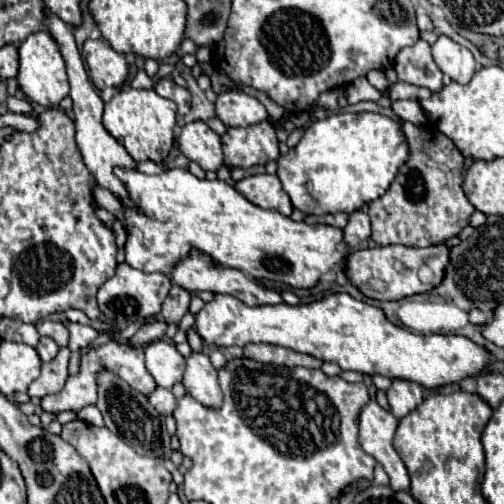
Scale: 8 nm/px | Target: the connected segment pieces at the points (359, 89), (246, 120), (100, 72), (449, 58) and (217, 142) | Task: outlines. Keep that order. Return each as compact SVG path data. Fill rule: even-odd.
M357 78L355 82L351 82L347 86L347 102L349 104L357 104L361 100L373 100L377 102L381 98L381 92L377 88L373 88L367 78Z
M243 92L219 94L215 100L215 112L227 126L251 126L269 118L265 106L257 98Z
M87 40L83 54L89 66L89 76L97 88L121 86L129 76L129 66L125 58L115 52L105 40Z
M449 36L437 38L437 42L433 44L433 60L443 74L459 84L467 84L473 74L482 68L465 46L453 42Z
M191 122L179 132L179 148L181 152L197 162L203 170L217 172L223 166L223 150L221 136L213 132L205 122Z

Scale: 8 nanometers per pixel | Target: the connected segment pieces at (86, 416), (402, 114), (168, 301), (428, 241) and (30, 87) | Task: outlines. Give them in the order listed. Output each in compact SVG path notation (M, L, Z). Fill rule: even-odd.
M87 406L87 408L83 408L81 412L77 412L77 416L79 416L81 420L93 424L93 426L105 426L103 416L101 416L101 412L97 410L97 406Z
M395 100L391 104L391 110L403 120L403 122L413 122L415 126L421 126L427 122L423 108L417 100Z
M173 284L173 288L169 290L169 296L163 302L161 318L171 324L179 324L181 316L189 310L189 300L191 300L191 292Z
M441 132L429 134L409 134L407 142L411 146L411 156L405 166L399 168L397 178L391 188L377 200L369 202L369 218L373 226L371 238L379 246L403 244L403 246L433 246L441 244L469 224L475 212L473 204L463 194L465 160L451 138ZM429 158L429 164L425 162Z
M47 30L31 34L25 42L19 46L19 88L23 94L31 100L37 102L45 108L57 106L67 94L69 94L69 80L65 72L65 60L61 56L59 44L53 40L53 36Z

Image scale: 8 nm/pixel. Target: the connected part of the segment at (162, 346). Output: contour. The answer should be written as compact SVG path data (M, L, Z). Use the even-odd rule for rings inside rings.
M157 340L145 346L145 362L155 382L167 390L181 382L181 374L185 372L185 358L177 352L175 344L165 340Z

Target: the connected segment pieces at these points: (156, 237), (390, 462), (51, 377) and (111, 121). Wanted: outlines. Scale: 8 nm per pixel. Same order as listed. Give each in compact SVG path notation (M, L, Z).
M115 168L115 174L127 186L139 212L125 208L129 236L125 244L125 262L145 272L171 274L177 260L191 248L209 254L227 268L237 268L253 278L285 282L293 288L313 288L321 274L341 262L337 246L343 242L343 230L327 224L305 224L251 204L235 186L223 180L199 180L189 170L173 168L157 176L139 170Z
M371 400L359 416L359 442L367 454L371 454L387 472L389 486L397 492L409 492L411 480L409 472L393 448L393 434L397 430L397 418L383 410L375 400Z
M59 348L59 354L57 354L51 362L45 362L45 364L43 364L41 376L29 384L29 396L31 396L31 398L43 398L43 396L47 396L47 394L55 394L55 392L59 392L59 390L65 386L65 380L67 380L67 376L69 376L69 374L67 374L69 356L71 356L69 348Z
M127 88L115 94L105 104L103 124L109 130L109 134L115 136L127 148L127 152L133 156L135 162L145 162L145 160L163 162L175 144L175 134L173 134L175 112L177 112L175 102L159 96L155 90Z

